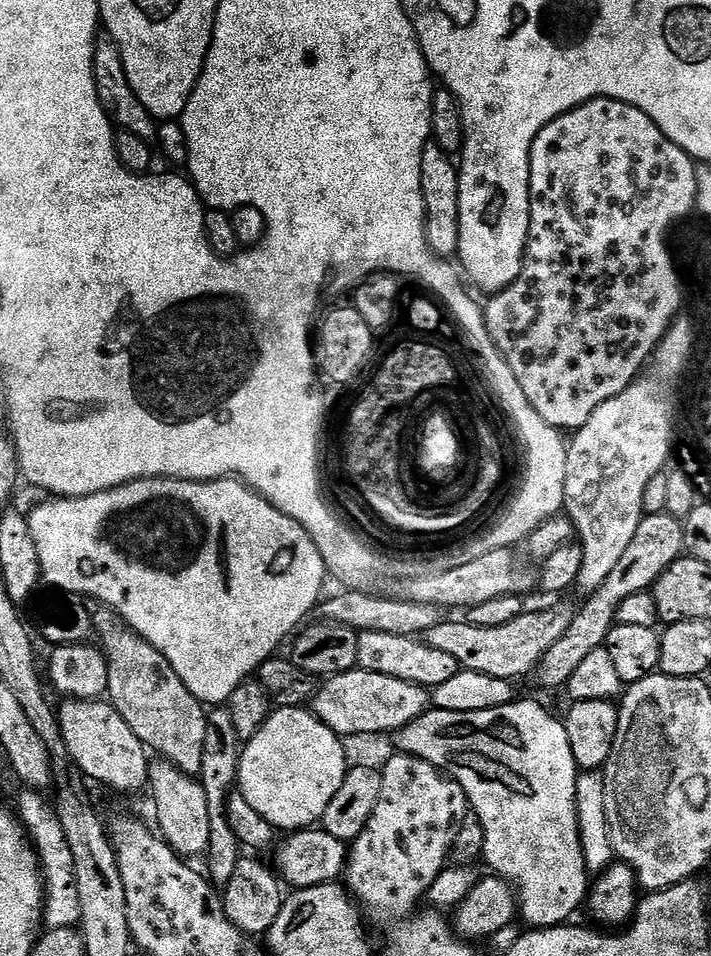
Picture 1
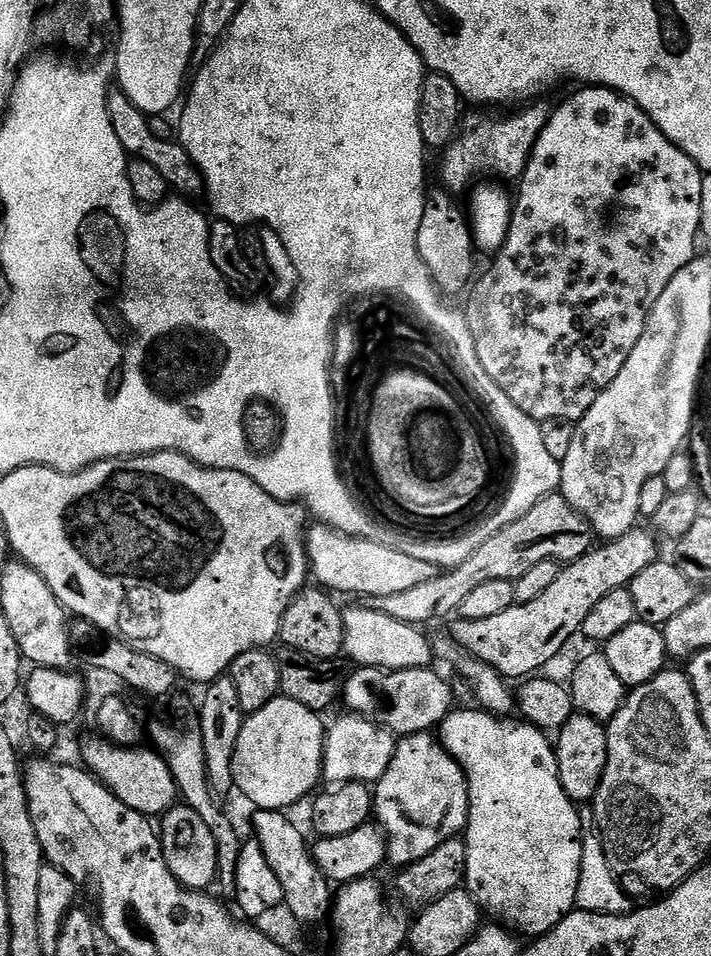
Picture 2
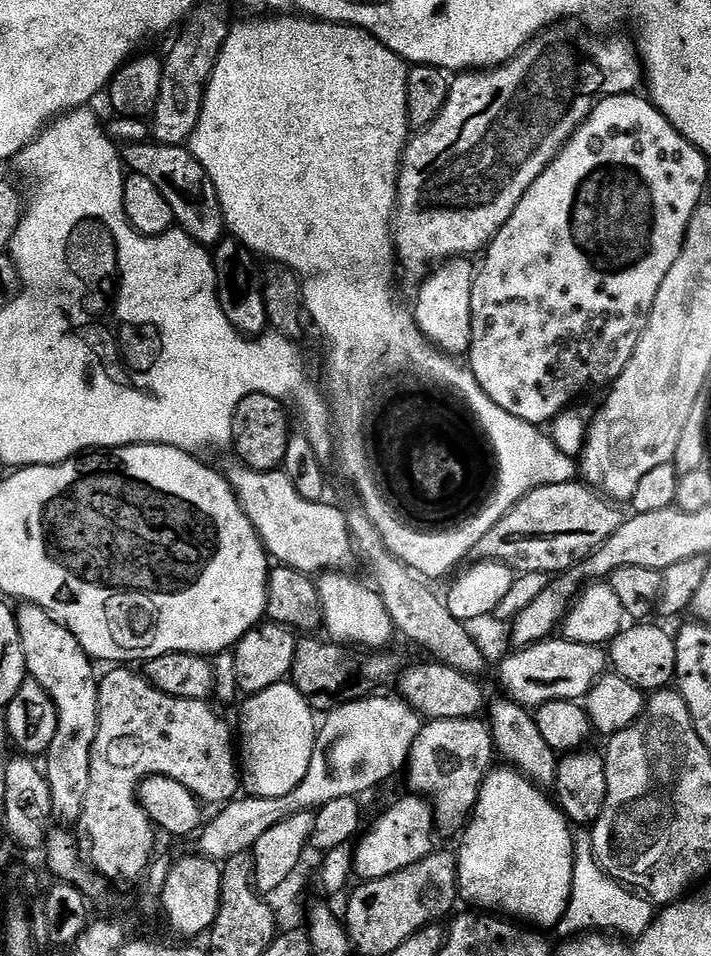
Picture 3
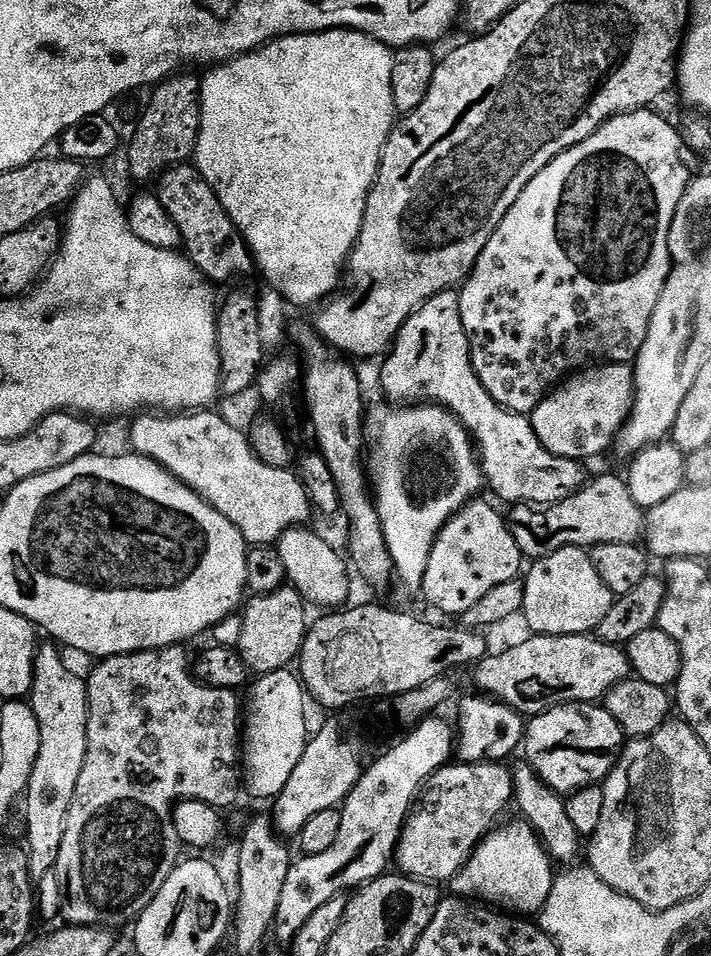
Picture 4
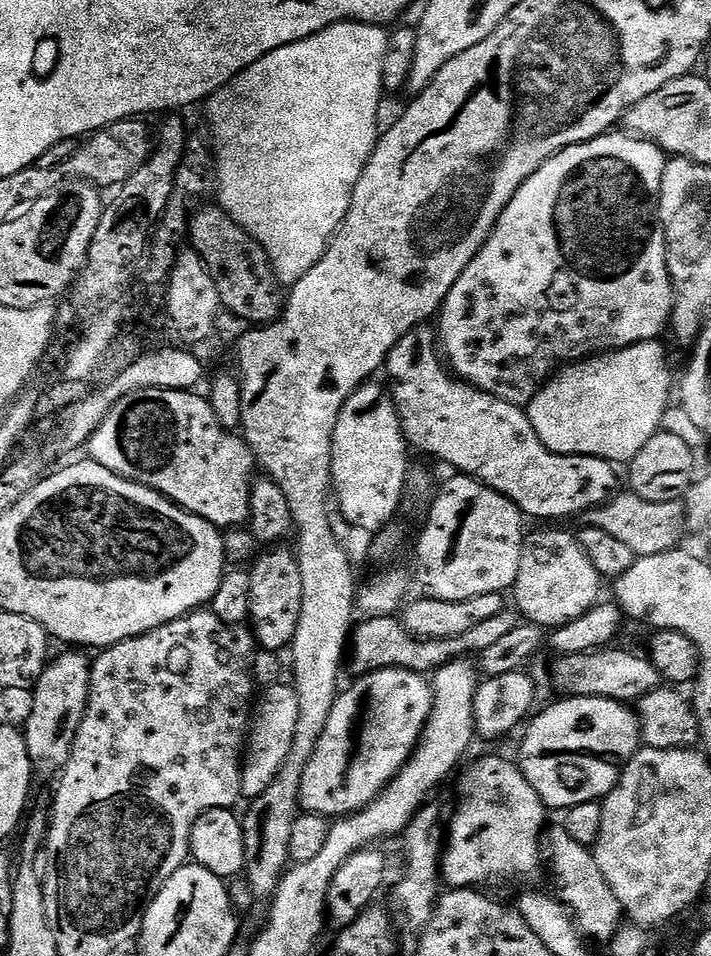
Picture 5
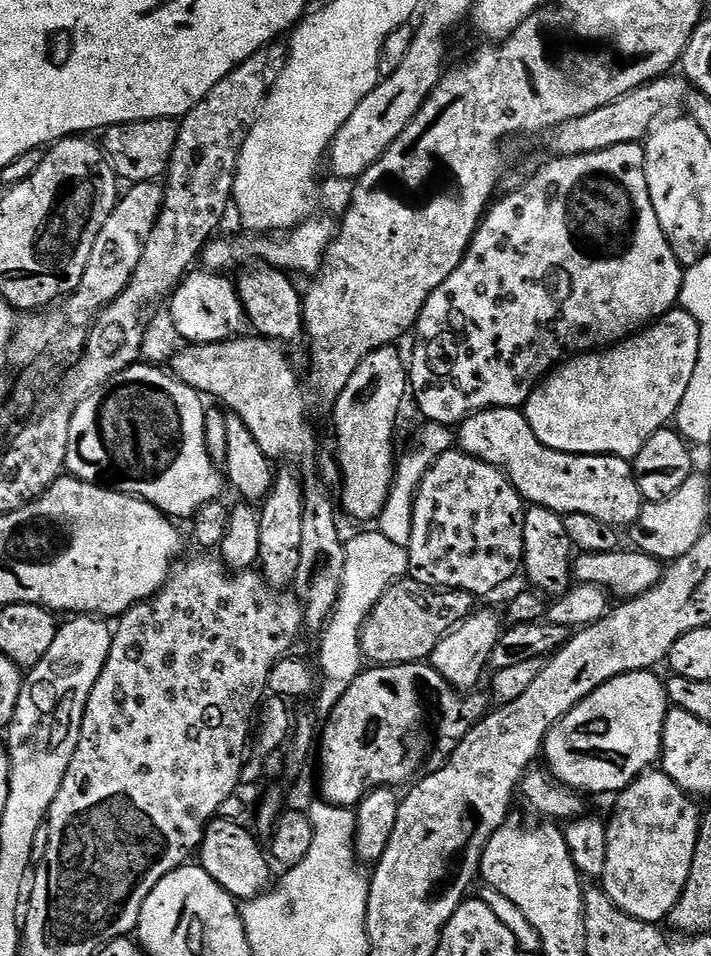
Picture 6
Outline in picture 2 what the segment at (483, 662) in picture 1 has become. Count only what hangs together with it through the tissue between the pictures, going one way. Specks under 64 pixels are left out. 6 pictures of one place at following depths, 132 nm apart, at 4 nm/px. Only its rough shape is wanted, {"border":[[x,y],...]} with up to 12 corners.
{"border":[[637,526],[565,563],[534,602],[453,619],[458,647],[535,677],[610,590],[656,563]]}

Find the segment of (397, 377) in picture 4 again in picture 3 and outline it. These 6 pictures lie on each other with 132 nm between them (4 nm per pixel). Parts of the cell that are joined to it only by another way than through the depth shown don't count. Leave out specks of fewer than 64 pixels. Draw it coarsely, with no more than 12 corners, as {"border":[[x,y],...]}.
{"border":[[473,265],[433,267],[416,292],[414,315],[445,354],[472,341]]}

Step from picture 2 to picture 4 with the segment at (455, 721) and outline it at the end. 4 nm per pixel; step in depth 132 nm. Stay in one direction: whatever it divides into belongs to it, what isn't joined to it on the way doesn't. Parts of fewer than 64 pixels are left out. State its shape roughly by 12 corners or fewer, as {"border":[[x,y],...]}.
{"border":[[525,820],[493,828],[455,895],[539,913],[554,861]]}

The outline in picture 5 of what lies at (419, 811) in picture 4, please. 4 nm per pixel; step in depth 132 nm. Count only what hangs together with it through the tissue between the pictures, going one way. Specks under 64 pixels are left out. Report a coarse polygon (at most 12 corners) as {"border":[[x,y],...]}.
{"border":[[519,763],[460,780],[440,874],[449,889],[542,872],[546,809]]}

